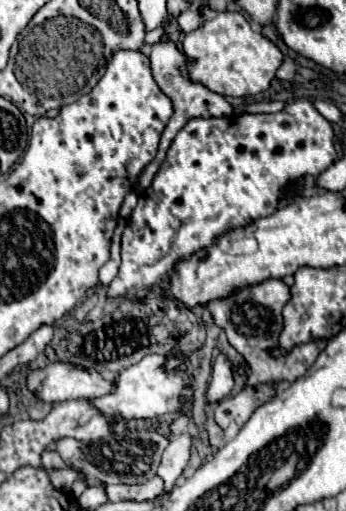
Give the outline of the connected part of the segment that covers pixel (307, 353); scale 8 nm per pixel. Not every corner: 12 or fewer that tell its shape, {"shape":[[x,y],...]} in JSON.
{"shape":[[265,280],[221,302],[213,322],[247,360],[245,386],[295,382],[325,348],[301,344],[267,354],[291,298]]}

